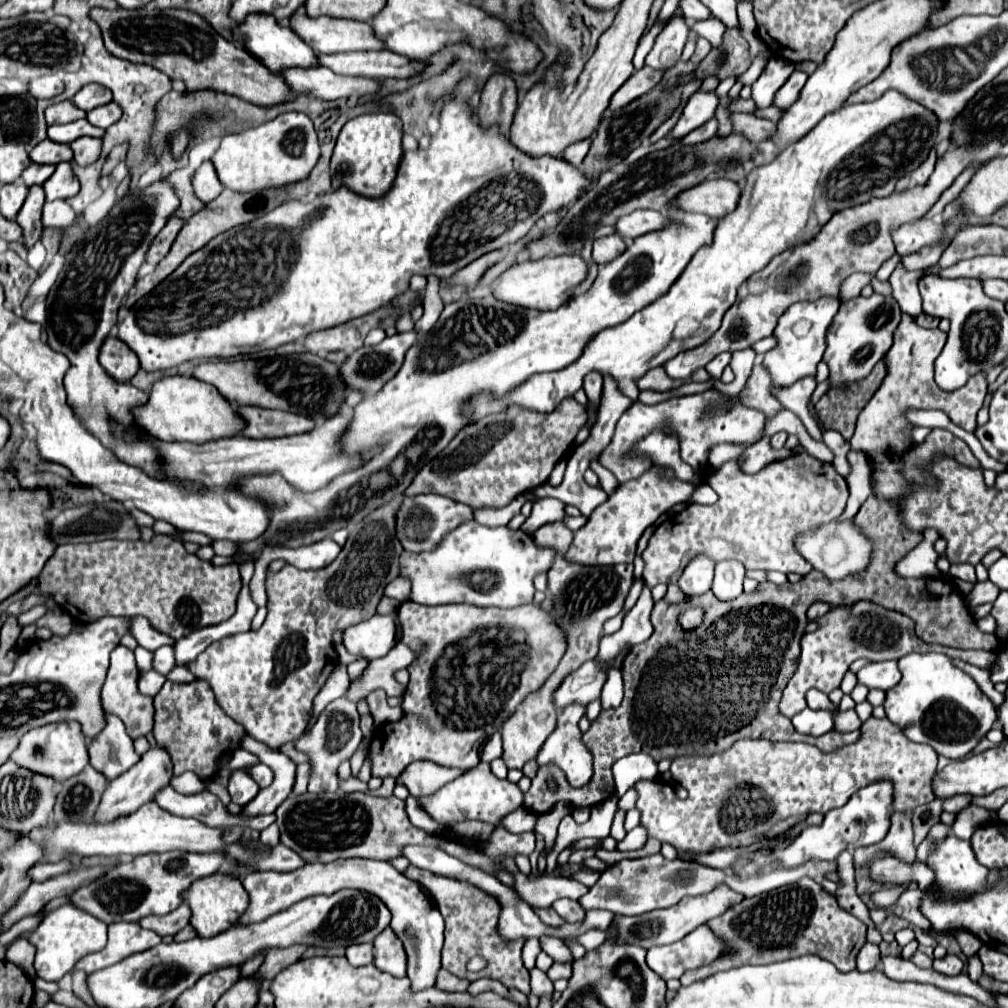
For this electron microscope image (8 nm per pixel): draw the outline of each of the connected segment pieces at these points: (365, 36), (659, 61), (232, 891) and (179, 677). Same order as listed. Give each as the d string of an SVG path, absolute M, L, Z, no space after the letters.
M297 11L291 21L291 29L307 43L313 45L319 53L347 53L347 51L381 51L385 49L383 41L379 41L373 33L373 27L363 21L351 21L351 19L335 19L335 17L317 17L311 19L309 15Z
M671 19L667 27L661 31L661 35L655 39L653 49L645 57L645 65L653 69L669 69L673 67L683 51L683 45L687 41L689 27L683 19Z
M217 871L209 877L197 879L189 887L189 893L185 893L183 903L187 903L191 909L191 925L195 927L199 937L213 937L217 933L223 933L225 929L229 929L241 917L241 913L247 909L249 897L237 877Z
M175 667L169 675L167 675L169 681L177 681L177 683L189 683L189 681L195 681L195 677L185 669L185 667Z

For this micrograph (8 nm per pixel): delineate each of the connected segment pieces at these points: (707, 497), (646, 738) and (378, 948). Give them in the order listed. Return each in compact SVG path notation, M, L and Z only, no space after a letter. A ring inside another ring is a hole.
M707 483L699 485L699 487L693 491L693 495L691 495L691 501L693 501L693 503L703 503L703 505L711 505L711 503L715 503L717 499L719 499L717 493L715 493Z
M885 501L879 503L863 503L859 513L853 517L869 537L873 537L873 561L869 563L869 569L865 573L857 573L857 577L845 577L845 581L825 581L817 569L813 569L809 575L805 575L799 583L787 583L787 585L773 585L763 583L757 587L755 593L743 593L741 597L733 601L719 601L713 597L713 593L705 593L701 597L685 599L677 585L669 585L667 595L655 603L651 613L653 623L653 635L635 645L631 653L625 657L621 675L625 681L625 699L623 703L613 711L601 711L595 721L591 721L589 731L583 735L583 743L587 749L595 755L595 771L587 785L583 787L571 787L565 779L565 775L555 767L551 775L547 775L543 769L535 775L531 781L531 789L525 793L525 805L537 813L541 813L541 807L553 807L557 801L569 801L575 807L593 807L609 799L615 791L613 773L611 767L617 759L631 755L631 753L647 753L651 757L663 757L663 759L675 759L681 755L715 755L725 749L729 749L739 739L769 739L769 741L803 741L819 747L823 753L829 753L833 749L839 749L847 743L855 743L859 739L859 731L853 733L835 733L829 731L823 737L811 737L797 733L791 719L781 715L779 711L779 699L781 691L785 689L787 681L793 677L799 661L799 641L805 633L807 625L807 609L815 601L827 601L831 607L835 605L853 605L855 601L869 599L877 605L885 605L887 609L899 611L915 621L915 633L925 643L939 643L959 649L985 649L995 651L999 647L999 639L995 635L987 635L977 629L967 603L957 589L943 581L943 579L905 579L899 577L893 569L895 563L905 557L921 539L919 533L909 533L899 519L899 513L895 505L889 505ZM687 603L701 605L705 609L703 623L693 629L685 631L675 621L675 611L687 609ZM549 777L555 779L557 789L549 789Z
M389 927L383 929L375 939L375 967L395 977L405 975L407 969L405 949L401 945L401 939Z

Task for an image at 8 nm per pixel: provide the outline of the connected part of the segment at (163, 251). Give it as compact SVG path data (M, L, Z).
M171 217L171 219L167 221L167 225L163 227L163 231L157 235L157 239L155 239L155 241L151 243L151 247L149 247L147 263L157 265L157 263L169 253L175 237L177 237L177 233L181 231L183 225L185 225L185 219L181 219L181 217Z

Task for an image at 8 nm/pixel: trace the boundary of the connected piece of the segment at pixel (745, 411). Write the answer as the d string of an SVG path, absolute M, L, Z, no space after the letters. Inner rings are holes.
M717 391L675 397L657 405L643 405L641 401L635 401L619 419L613 441L603 449L599 461L617 477L619 483L637 479L641 473L653 467L653 461L649 461L649 457L637 457L637 453L633 453L633 445L637 445L641 437L647 437L655 429L661 429L663 433L677 433L677 439L681 441L681 459L685 463L689 463L693 469L705 469L705 465L709 465L709 449L713 449L713 445L731 443L751 447L761 439L761 425L765 425L765 415L761 411L745 407L737 403L737 397L723 397ZM717 401L731 401L729 413L707 417L707 409Z

